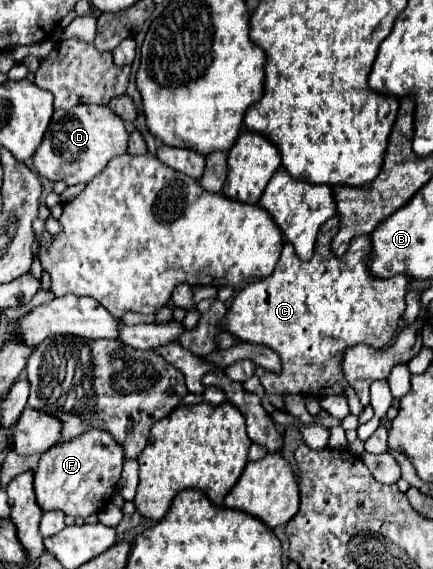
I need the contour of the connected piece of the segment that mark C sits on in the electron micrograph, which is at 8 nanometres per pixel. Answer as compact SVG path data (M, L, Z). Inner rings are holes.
M357 236L351 240L349 250L341 258L333 256L329 248L317 246L313 258L303 262L295 258L293 246L285 244L273 274L247 284L235 296L221 330L231 332L243 342L265 344L281 356L279 374L259 366L255 368L255 374L267 394L343 394L347 396L353 416L363 412L357 394L343 376L343 354L347 348L357 344L367 344L371 348L387 346L397 330L399 318L405 312L407 292L405 276L379 280L369 274L369 252L369 236Z

